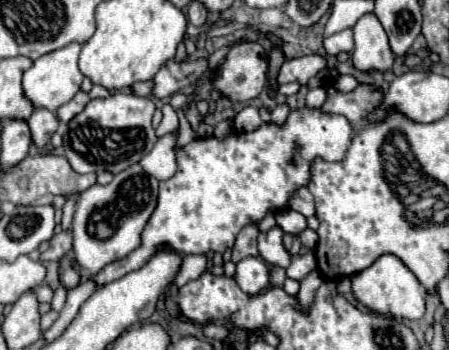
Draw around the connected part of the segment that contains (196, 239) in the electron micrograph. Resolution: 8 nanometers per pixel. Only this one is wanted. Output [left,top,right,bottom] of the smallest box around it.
[91,107,353,285]

